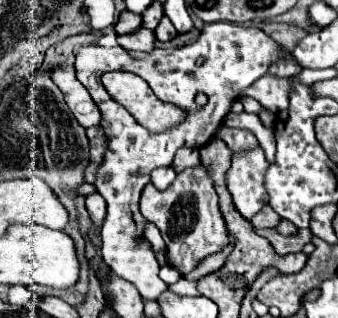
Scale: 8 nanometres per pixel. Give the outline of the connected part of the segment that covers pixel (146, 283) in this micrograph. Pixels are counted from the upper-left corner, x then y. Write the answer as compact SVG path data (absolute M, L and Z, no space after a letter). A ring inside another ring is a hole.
M229 22L207 24L195 42L181 48L129 52L119 46L101 48L93 44L77 50L75 54L77 78L85 84L93 102L97 104L101 112L99 126L103 126L107 136L107 152L103 164L97 168L93 184L95 190L107 202L107 216L101 226L101 240L103 240L101 258L119 278L135 284L143 300L157 300L159 294L167 288L165 282L159 278L157 258L151 250L149 240L145 238L147 220L139 212L139 196L145 184L149 184L151 180L151 170L157 166L169 166L173 162L175 152L183 146L187 148L205 146L213 138L217 128L223 124L229 106L233 100L239 98L239 92L251 86L257 78L265 76L271 62L275 62L281 56L283 56L281 46L263 30L245 28ZM115 70L133 72L141 76L161 102L175 104L185 112L183 122L163 132L151 132L143 128L127 112L125 106L117 104L109 96L109 92L101 84L101 76L105 72L115 72ZM197 92L207 94L209 102L205 106L195 104ZM105 174L111 174L109 182L103 180Z

